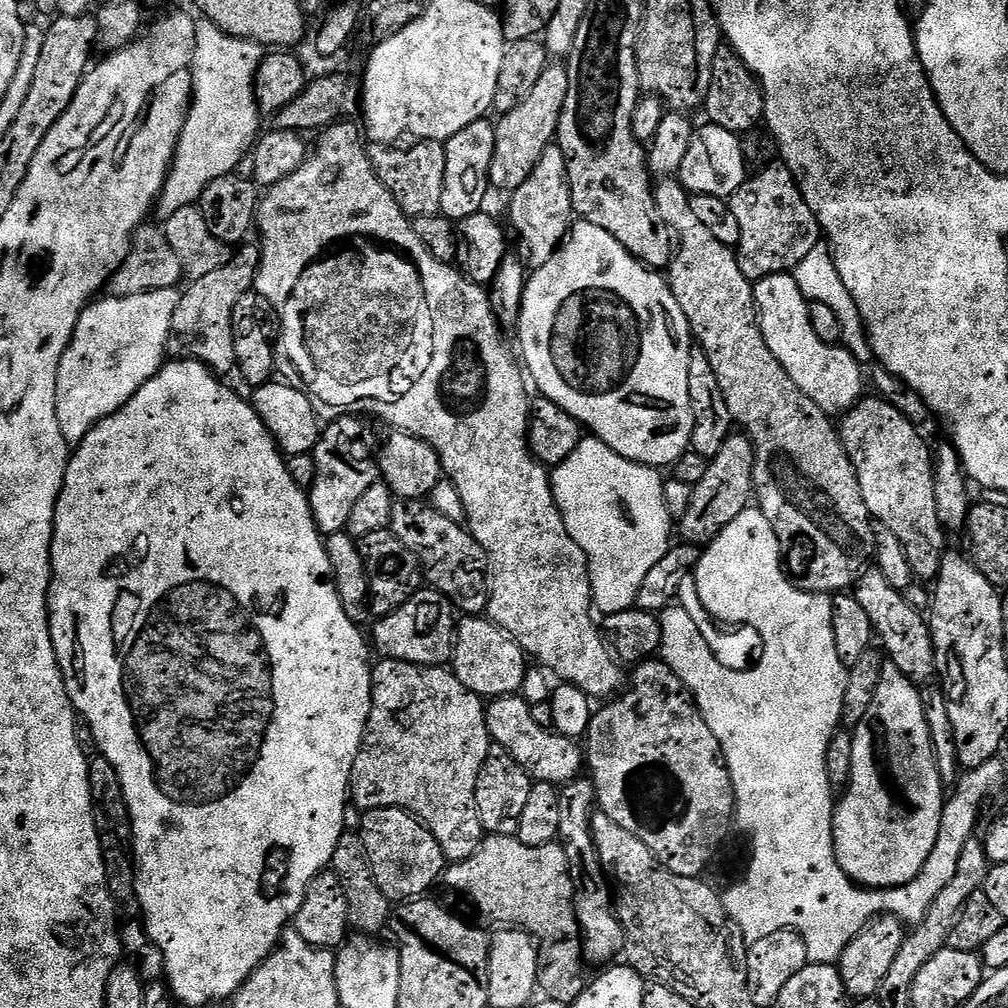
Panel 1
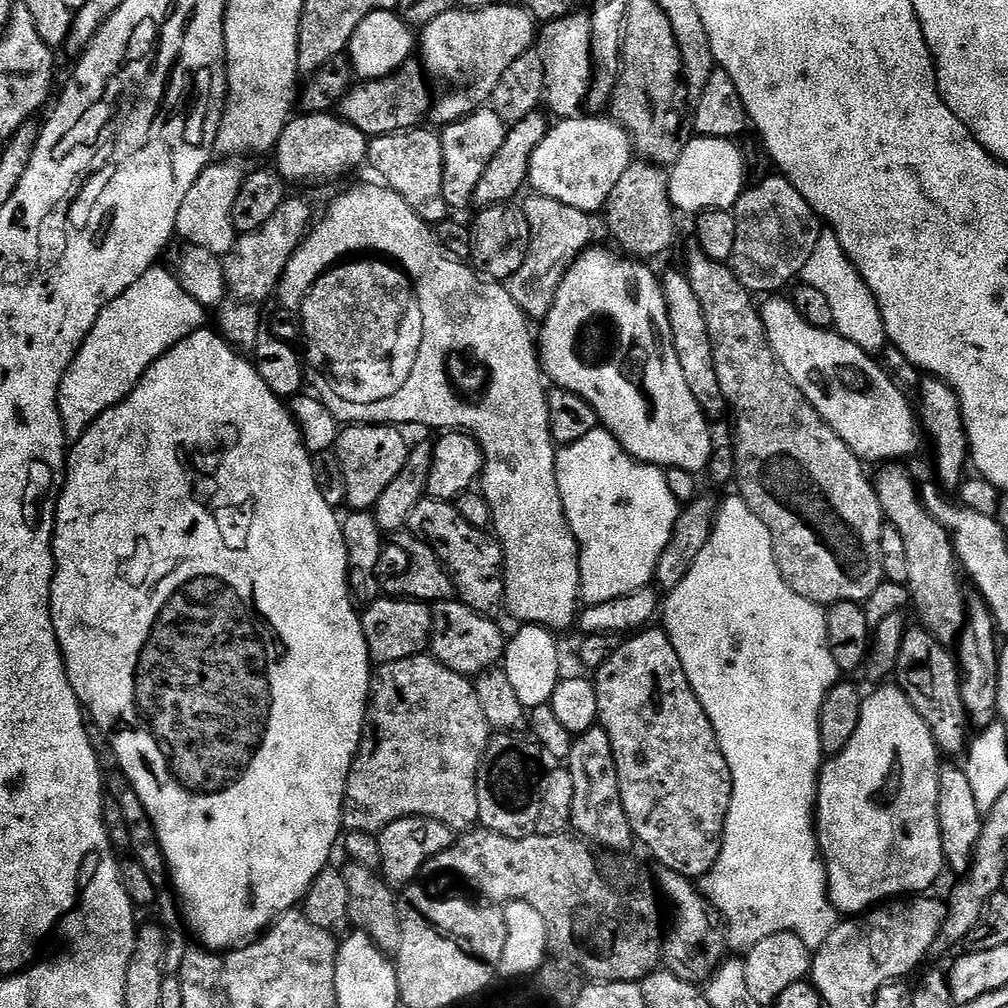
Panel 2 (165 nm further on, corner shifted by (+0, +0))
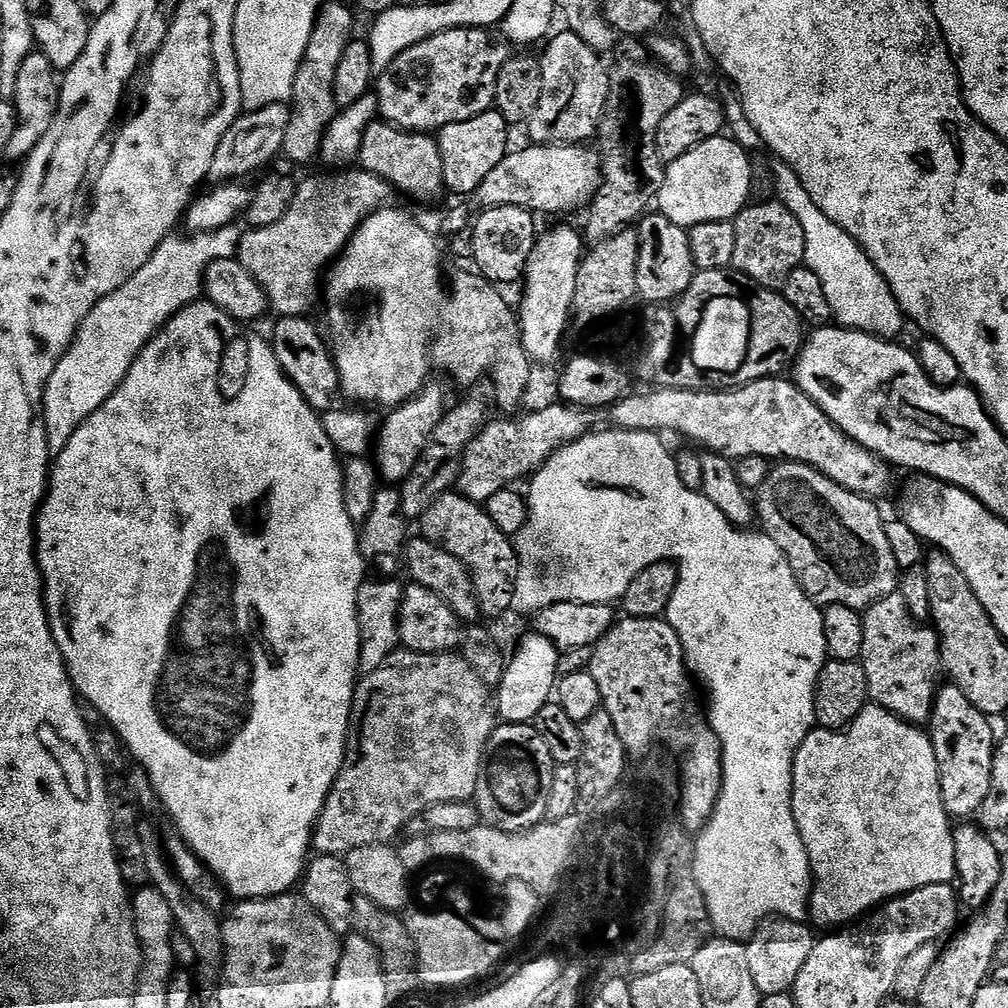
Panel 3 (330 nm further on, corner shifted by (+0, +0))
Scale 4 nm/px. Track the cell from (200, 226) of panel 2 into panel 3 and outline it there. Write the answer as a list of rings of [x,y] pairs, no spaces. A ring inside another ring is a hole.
[[[288,104],[262,106],[262,110],[244,112],[222,134],[218,150],[214,150],[214,162],[210,162],[208,180],[212,182],[240,182],[251,172],[259,173],[273,163],[272,159],[283,153],[282,138],[286,138],[286,126],[290,123],[292,113]]]

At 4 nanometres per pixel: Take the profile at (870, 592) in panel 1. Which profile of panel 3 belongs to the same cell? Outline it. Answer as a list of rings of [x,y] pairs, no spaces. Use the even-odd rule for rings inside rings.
[[[951,682],[945,683],[945,688],[935,693],[932,702],[932,718],[930,721],[930,735],[932,738],[932,745],[934,746],[934,758],[938,758],[938,774],[940,775],[940,789],[942,790],[942,802],[944,809],[948,811],[949,817],[956,818],[956,816],[964,816],[960,818],[972,818],[979,813],[982,801],[986,799],[986,793],[990,791],[990,770],[994,767],[994,750],[996,749],[996,739],[994,734],[990,734],[990,722],[988,717],[982,715],[978,710],[978,706],[974,706],[970,702],[970,698],[966,698],[966,694],[962,694],[962,690],[958,690],[958,686]]]

